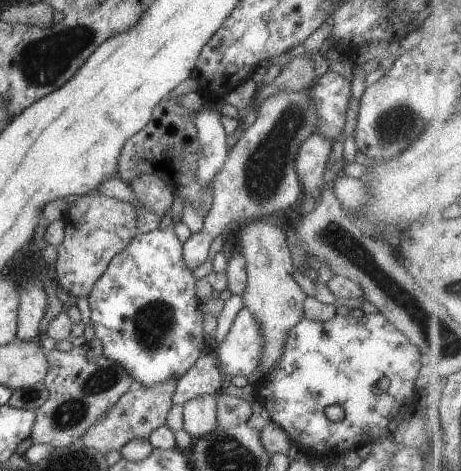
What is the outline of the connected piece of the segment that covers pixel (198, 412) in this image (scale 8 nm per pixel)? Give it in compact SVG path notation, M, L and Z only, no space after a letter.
M204 395L183 404L183 429L194 440L212 432L217 424L217 399L215 395Z

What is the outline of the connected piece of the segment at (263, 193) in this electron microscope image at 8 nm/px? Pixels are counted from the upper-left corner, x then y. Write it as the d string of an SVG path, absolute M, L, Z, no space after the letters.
M308 89L277 92L266 97L256 110L255 122L242 130L222 170L211 180L215 195L202 230L192 234L183 245L184 260L192 270L206 262L210 244L224 230L237 230L253 220L268 218L276 211L284 212L302 198L296 170L297 154L303 142L315 132L319 117Z

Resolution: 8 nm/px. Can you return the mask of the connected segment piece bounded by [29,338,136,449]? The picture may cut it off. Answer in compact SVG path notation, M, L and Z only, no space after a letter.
M98 339L74 347L70 352L56 349L46 351L48 372L43 383L48 387L48 400L35 410L36 420L30 431L33 444L67 447L75 443L101 416L118 402L135 380L126 369L103 354L103 344Z

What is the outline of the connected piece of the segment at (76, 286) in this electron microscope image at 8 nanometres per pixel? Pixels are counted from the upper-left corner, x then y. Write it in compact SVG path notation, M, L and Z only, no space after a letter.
M96 192L85 193L72 202L65 220L65 238L57 246L55 272L59 288L72 297L87 297L110 264L134 235L140 233L137 227L136 208L129 201L122 201Z

